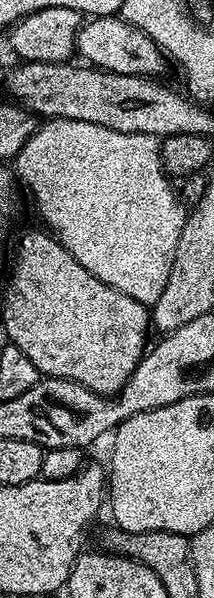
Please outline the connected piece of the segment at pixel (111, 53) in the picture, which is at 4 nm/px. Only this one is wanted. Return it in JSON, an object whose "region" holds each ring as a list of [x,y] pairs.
{"region":[[[123,16],[89,17],[76,37],[76,54],[87,65],[115,74],[137,74],[143,78],[159,79],[160,73],[170,66],[169,59],[158,43],[150,40],[142,28],[130,24]]]}

